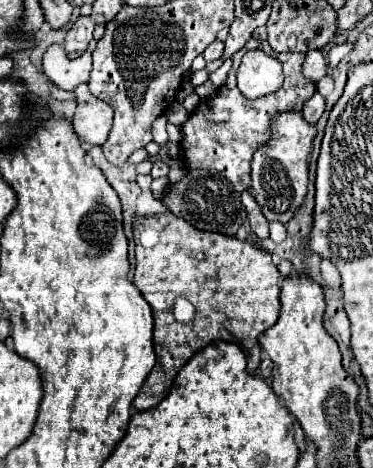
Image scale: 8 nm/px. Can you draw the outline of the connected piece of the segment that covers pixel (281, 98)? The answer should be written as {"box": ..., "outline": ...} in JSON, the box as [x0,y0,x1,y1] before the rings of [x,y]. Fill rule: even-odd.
{"box":[181,39,315,191],"outline":[[[249,39],[243,49],[239,49],[233,55],[233,67],[229,71],[227,83],[219,87],[217,95],[211,99],[201,99],[197,109],[191,113],[187,123],[181,125],[183,131],[183,141],[181,147],[185,151],[185,161],[189,169],[203,169],[203,167],[213,167],[215,171],[221,171],[223,177],[227,177],[235,191],[245,191],[251,187],[251,157],[253,153],[267,143],[271,135],[271,117],[281,111],[301,111],[303,103],[315,93],[313,81],[307,81],[301,73],[305,55],[301,53],[277,53],[269,47],[267,41],[255,41]],[[251,49],[261,49],[269,57],[283,57],[283,71],[285,71],[285,83],[279,91],[275,91],[269,97],[261,99],[245,99],[241,91],[235,85],[235,73],[241,63],[241,53],[247,53]]]}

